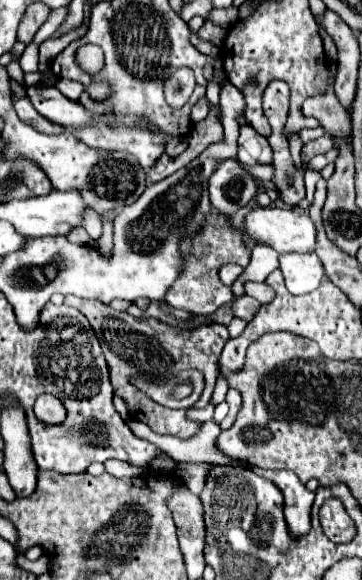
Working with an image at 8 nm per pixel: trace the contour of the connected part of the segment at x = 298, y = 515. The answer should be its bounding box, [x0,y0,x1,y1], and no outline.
[255,470,315,538]

